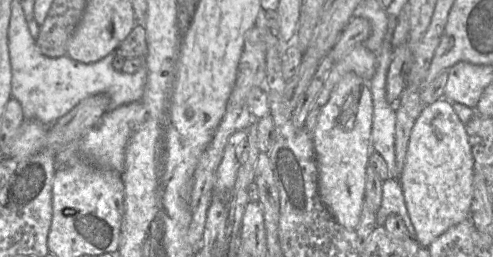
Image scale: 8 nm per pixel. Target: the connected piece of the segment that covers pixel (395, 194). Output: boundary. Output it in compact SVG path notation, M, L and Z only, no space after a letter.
M390 177L383 181L382 190L383 194L381 205L376 212L376 225L384 226L386 218L390 214L399 215L404 221L410 236L416 239L415 228L407 211L404 194L399 179Z

